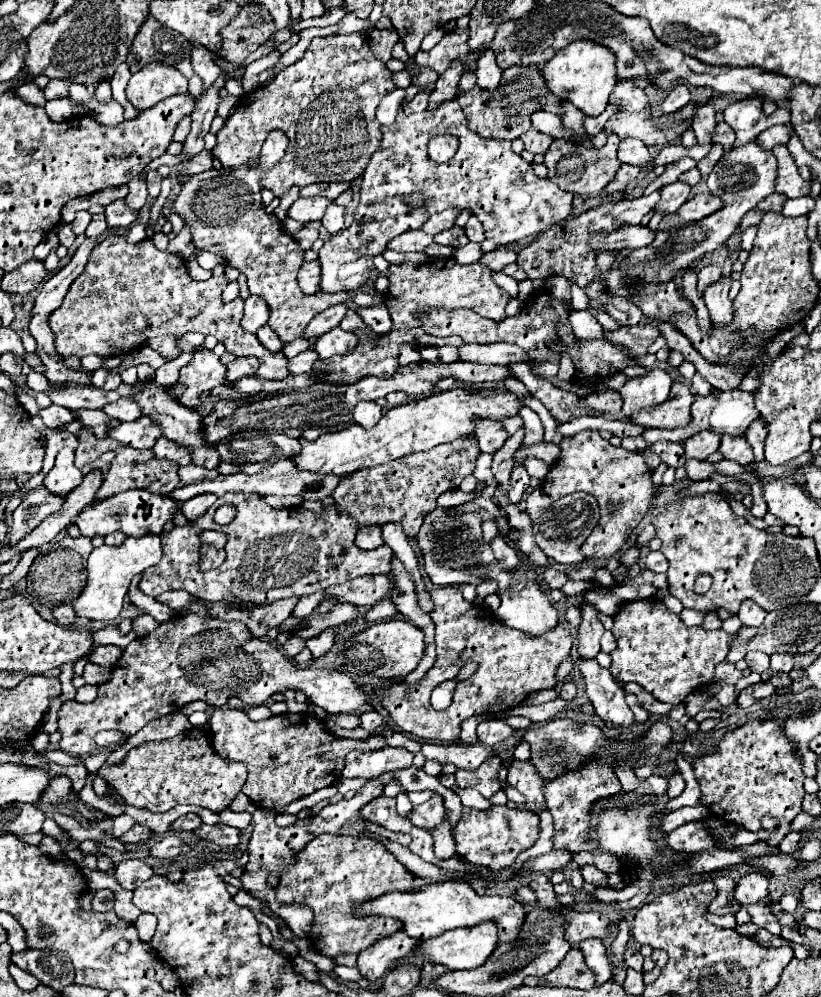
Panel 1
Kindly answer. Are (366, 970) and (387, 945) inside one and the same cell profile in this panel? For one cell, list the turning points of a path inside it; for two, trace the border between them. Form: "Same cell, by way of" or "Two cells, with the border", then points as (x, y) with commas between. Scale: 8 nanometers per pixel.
Same cell, by way of (374, 957)

